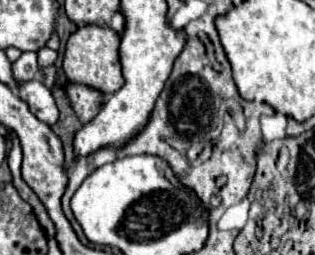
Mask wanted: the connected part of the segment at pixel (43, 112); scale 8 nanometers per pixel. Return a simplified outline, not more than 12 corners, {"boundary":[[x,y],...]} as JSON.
{"boundary":[[39,79],[19,85],[19,97],[47,125],[57,121],[51,91]]}

